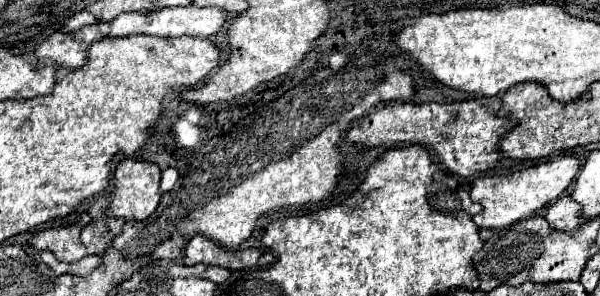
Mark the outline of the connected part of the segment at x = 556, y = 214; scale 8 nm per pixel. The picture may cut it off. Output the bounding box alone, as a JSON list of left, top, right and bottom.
[546,196,584,230]

